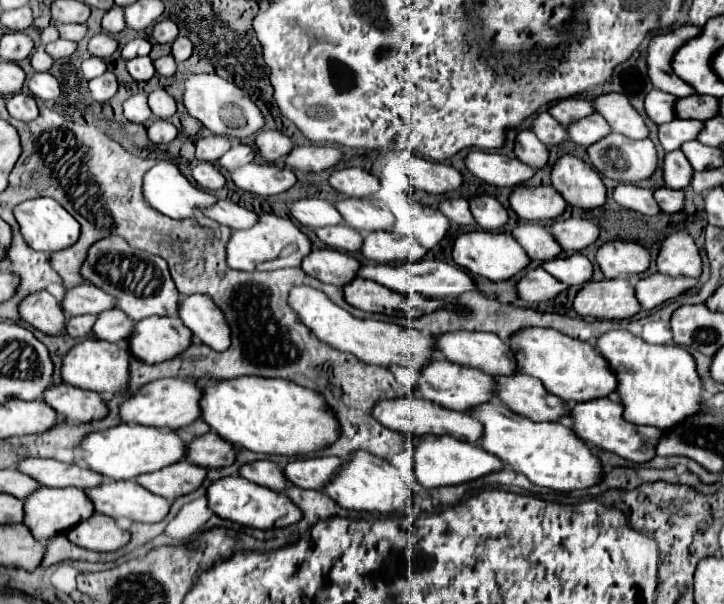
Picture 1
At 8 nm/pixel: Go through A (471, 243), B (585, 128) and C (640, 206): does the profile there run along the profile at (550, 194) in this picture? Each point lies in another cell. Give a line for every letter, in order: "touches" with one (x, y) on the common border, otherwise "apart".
A: apart
B: apart
C: apart

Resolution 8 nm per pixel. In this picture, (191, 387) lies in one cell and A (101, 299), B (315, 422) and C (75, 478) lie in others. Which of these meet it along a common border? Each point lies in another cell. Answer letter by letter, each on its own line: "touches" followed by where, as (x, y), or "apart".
A: apart
B: touches (201, 397)
C: apart

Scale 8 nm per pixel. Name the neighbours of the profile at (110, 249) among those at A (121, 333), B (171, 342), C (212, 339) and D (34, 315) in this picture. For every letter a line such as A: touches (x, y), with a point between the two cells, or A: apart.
A: touches (126, 314)
B: touches (156, 315)
C: touches (178, 306)
D: apart

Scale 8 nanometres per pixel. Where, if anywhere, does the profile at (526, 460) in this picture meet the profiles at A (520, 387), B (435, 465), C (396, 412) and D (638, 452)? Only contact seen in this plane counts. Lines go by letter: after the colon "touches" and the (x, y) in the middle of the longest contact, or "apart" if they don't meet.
A: touches (526, 417)
B: touches (491, 453)
C: touches (480, 424)
D: touches (576, 434)

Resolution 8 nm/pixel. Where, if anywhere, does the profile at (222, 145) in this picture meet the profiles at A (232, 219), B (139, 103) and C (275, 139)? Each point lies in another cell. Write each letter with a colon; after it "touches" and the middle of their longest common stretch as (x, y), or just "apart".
A: apart
B: apart
C: apart

